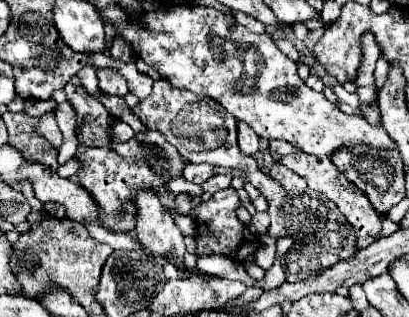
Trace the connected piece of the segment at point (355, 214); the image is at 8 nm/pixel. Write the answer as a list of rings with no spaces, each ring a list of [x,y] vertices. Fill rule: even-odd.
[[[270,141],[270,153],[274,157],[274,161],[286,165],[290,171],[298,173],[300,177],[306,179],[308,187],[314,191],[324,193],[330,201],[334,201],[338,205],[338,209],[344,213],[344,217],[350,221],[350,225],[354,227],[356,235],[366,235],[366,237],[374,237],[380,239],[382,237],[382,219],[380,215],[376,215],[374,207],[370,205],[370,201],[366,199],[366,195],[352,185],[330,161],[330,157],[316,157],[316,155],[306,155],[304,151],[298,151],[296,147],[292,147],[286,141]]]

